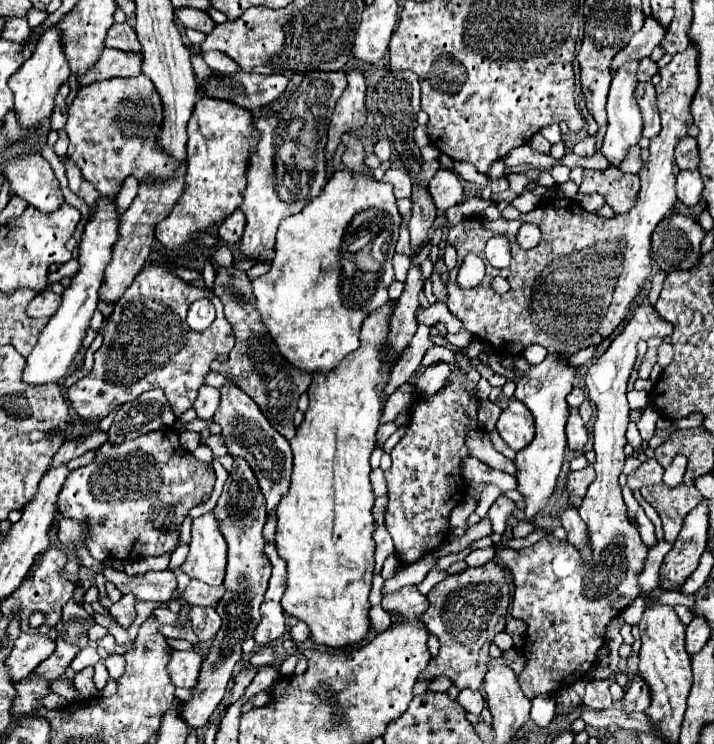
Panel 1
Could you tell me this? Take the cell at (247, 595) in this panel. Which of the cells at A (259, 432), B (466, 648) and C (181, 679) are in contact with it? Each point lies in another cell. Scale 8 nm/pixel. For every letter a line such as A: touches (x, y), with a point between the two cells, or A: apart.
A: touches (256, 479)
B: apart
C: touches (198, 674)

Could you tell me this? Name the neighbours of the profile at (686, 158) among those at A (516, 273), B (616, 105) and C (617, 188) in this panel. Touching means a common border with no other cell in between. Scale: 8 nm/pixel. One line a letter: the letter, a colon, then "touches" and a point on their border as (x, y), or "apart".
A: touches (675, 148)
B: apart
C: apart

